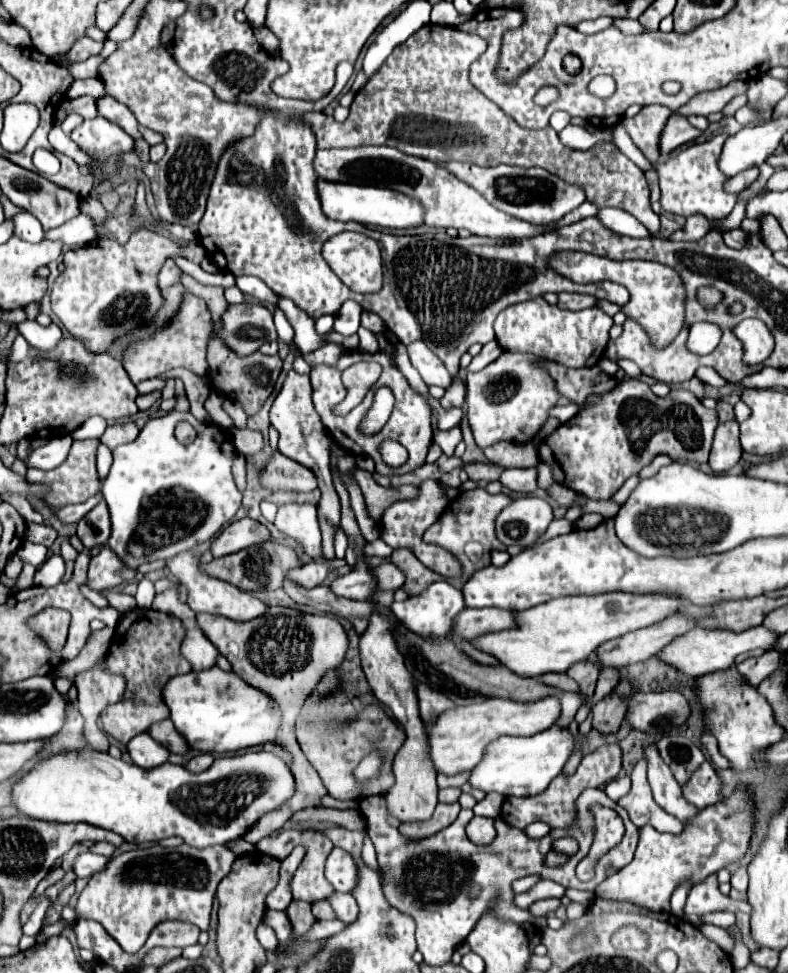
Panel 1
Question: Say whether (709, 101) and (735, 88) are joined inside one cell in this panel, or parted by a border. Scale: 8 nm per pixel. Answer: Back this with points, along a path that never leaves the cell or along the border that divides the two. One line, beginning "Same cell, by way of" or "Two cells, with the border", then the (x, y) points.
Same cell, by way of (722, 94)

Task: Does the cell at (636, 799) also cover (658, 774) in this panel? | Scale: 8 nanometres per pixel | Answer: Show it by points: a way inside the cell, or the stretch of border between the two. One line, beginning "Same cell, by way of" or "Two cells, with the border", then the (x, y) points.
Two cells, with the border (643, 759), (648, 764), (647, 778), (651, 785), (655, 802), (669, 814), (676, 816), (684, 823)

